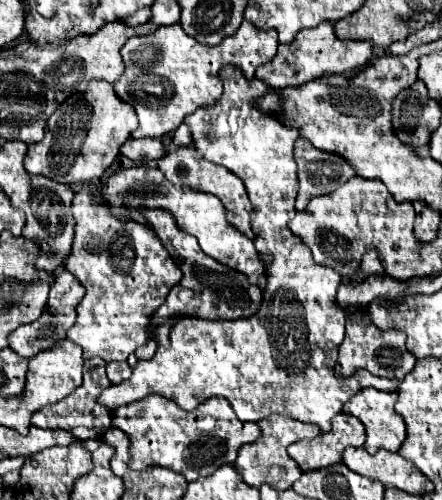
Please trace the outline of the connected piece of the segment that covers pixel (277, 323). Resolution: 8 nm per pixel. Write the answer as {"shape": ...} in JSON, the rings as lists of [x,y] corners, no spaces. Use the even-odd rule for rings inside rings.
{"shape":[[[224,66],[222,82],[224,94],[216,106],[208,110],[206,116],[192,114],[186,116],[184,122],[194,130],[194,148],[206,160],[236,174],[248,190],[254,206],[254,246],[258,252],[274,256],[266,276],[264,302],[258,314],[248,320],[180,318],[176,326],[172,326],[170,348],[160,346],[152,360],[140,360],[128,380],[110,386],[100,394],[100,404],[108,406],[108,410],[116,410],[148,394],[162,394],[180,408],[194,410],[216,394],[232,404],[242,422],[260,422],[270,414],[282,414],[316,424],[322,432],[328,432],[332,418],[352,394],[368,386],[392,392],[396,390],[396,382],[372,376],[367,370],[358,370],[350,378],[338,378],[334,374],[336,360],[326,360],[326,356],[334,354],[338,344],[332,344],[330,340],[322,342],[322,336],[338,336],[338,328],[332,324],[332,312],[338,308],[326,304],[328,300],[324,300],[324,294],[320,294],[324,290],[320,288],[328,288],[328,294],[334,294],[340,286],[340,274],[316,264],[308,246],[288,230],[288,220],[296,214],[294,200],[298,194],[298,178],[292,148],[298,130],[256,110],[254,102],[272,90],[264,82],[256,78],[254,82],[248,82],[236,66]],[[268,122],[280,122],[280,126],[272,130]],[[294,308],[320,308],[330,312],[330,316],[320,320],[320,326],[314,326],[314,322],[302,320],[306,318],[302,312],[300,316],[294,316]],[[320,352],[324,356],[316,356]]]}

